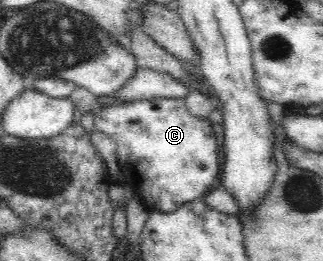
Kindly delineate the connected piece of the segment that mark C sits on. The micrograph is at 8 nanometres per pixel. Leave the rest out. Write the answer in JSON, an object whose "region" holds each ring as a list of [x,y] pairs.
{"region":[[[152,98],[130,103],[113,103],[111,99],[104,99],[93,112],[93,117],[95,129],[104,133],[116,145],[124,183],[132,188],[148,211],[172,212],[188,203],[194,203],[209,193],[214,178],[220,173],[220,149],[212,125],[206,118],[192,115],[184,104],[184,98]]]}

